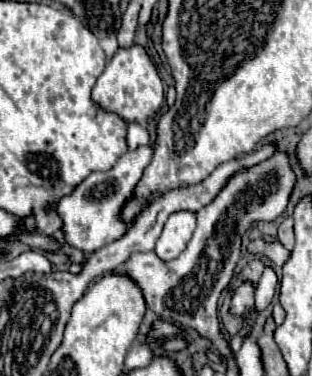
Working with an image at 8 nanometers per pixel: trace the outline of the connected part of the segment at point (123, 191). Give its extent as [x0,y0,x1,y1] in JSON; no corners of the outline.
[57,146,153,252]

